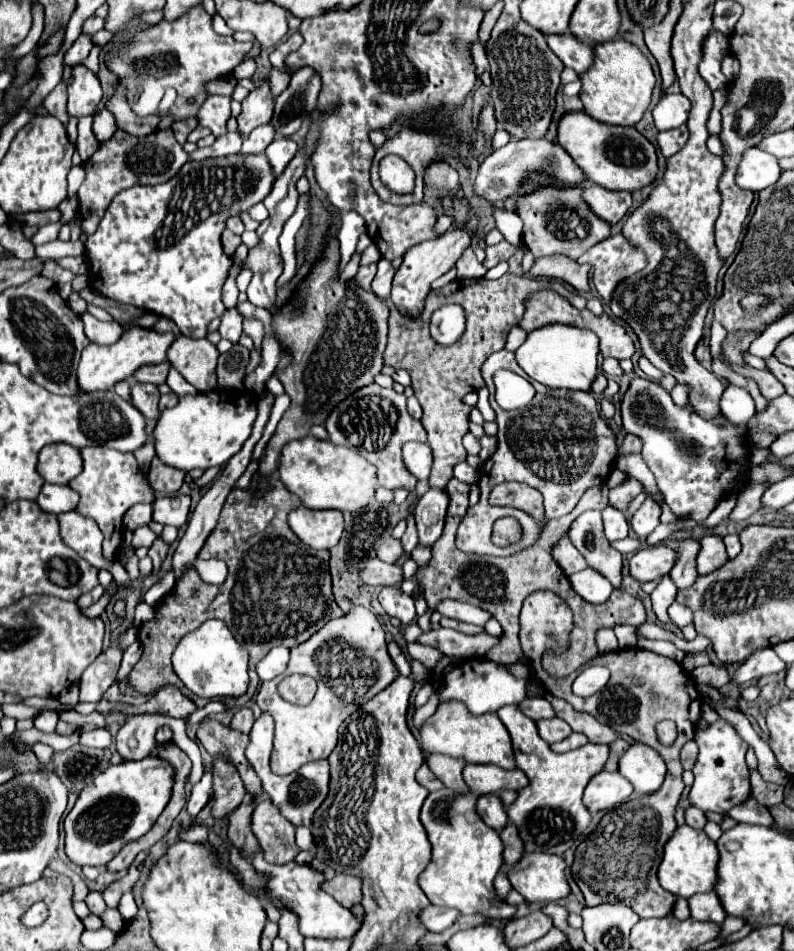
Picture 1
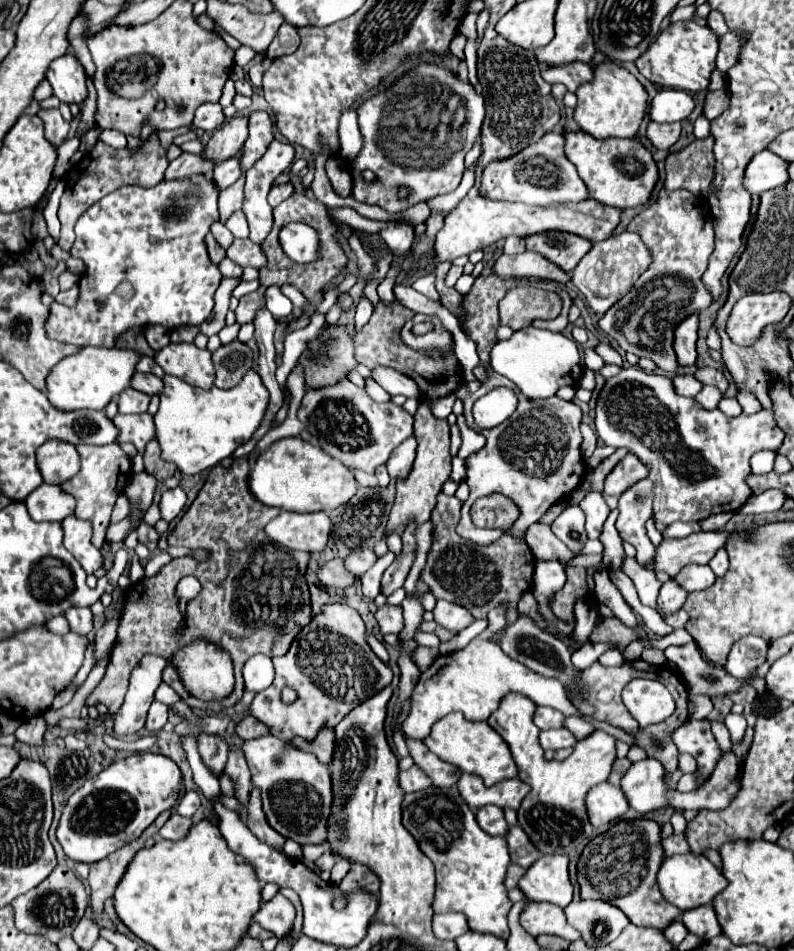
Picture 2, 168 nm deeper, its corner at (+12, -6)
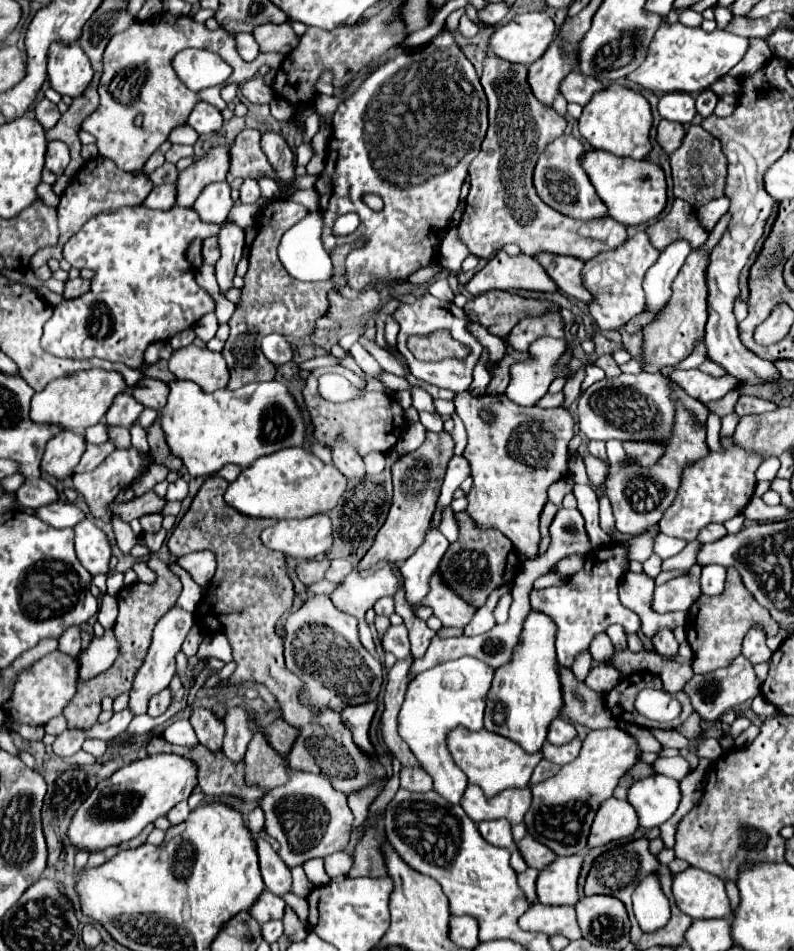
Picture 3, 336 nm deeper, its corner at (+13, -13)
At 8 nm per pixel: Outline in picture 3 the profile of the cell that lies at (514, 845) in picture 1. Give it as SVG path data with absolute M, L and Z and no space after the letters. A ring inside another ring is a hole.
M529 834L523 840L515 842L515 846L521 852L521 856L523 856L523 860L527 862L529 868L543 870L549 862L555 860L555 854L547 846L541 846L537 840L529 838Z

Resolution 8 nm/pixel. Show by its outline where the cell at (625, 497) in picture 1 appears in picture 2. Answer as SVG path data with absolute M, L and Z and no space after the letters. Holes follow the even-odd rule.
M626 453L626 457L610 471L610 475L604 481L604 491L608 495L620 495L624 493L628 487L632 487L636 481L648 477L646 471L646 463L642 463L636 455Z

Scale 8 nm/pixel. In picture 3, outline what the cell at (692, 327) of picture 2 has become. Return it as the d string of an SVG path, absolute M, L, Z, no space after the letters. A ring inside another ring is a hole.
M725 214L719 220L719 224L709 232L707 244L701 250L689 254L685 266L679 270L677 278L673 280L673 286L671 286L673 296L671 296L669 306L663 310L663 314L659 316L657 322L653 322L645 328L643 344L645 344L647 364L643 366L643 370L657 372L663 366L677 366L695 350L695 344L703 338L703 334L705 334L703 330L705 330L705 322L707 322L707 286L705 286L705 266L709 264L707 252L719 242L727 224L729 224L729 214Z

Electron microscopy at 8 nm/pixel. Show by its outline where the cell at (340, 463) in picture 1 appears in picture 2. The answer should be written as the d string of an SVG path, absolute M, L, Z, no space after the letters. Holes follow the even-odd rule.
M286 437L274 441L254 461L248 475L250 493L268 507L278 507L296 513L332 511L348 503L356 493L356 479L352 471L338 459L322 451L322 447L300 437Z

